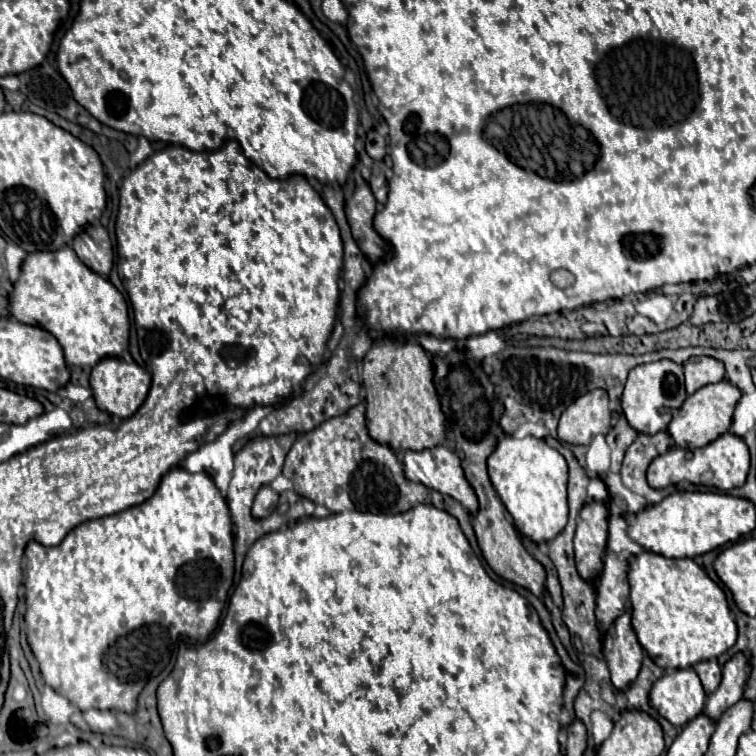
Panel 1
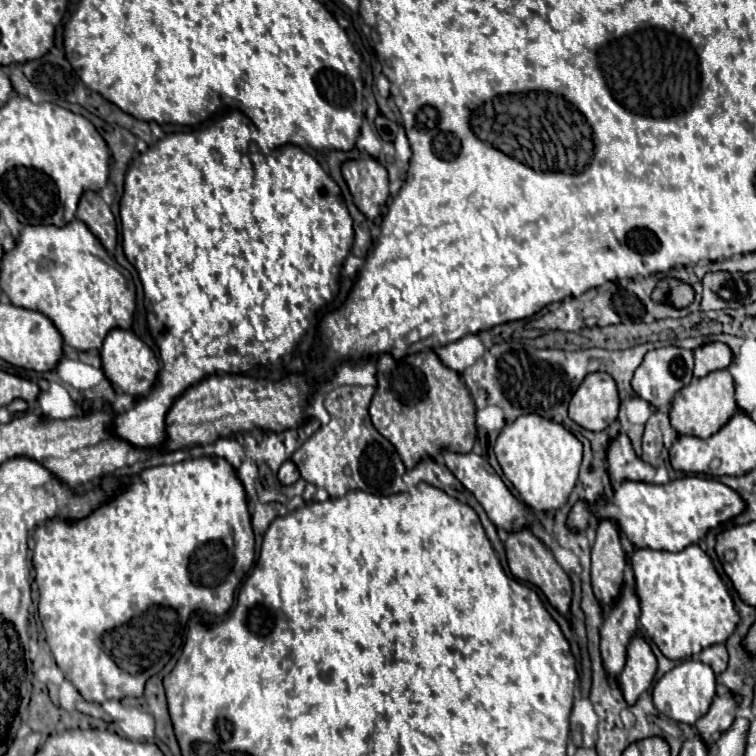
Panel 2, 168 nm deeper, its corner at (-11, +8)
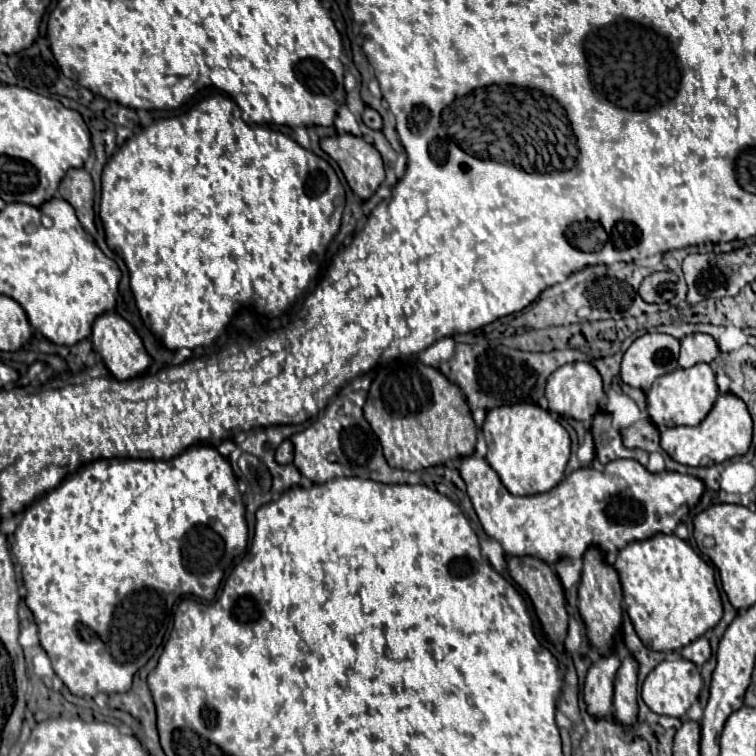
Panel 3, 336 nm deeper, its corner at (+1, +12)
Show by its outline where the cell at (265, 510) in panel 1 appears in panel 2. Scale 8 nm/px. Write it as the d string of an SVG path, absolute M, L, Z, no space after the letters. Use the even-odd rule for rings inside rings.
M286 460L282 464L282 468L278 470L278 478L280 478L282 484L294 484L300 478L300 472L298 472L298 468L292 460Z

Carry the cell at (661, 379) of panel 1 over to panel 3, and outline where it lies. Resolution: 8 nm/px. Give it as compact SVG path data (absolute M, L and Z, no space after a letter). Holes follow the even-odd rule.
M644 334L632 342L622 358L622 382L648 390L652 382L678 370L680 342L668 334Z

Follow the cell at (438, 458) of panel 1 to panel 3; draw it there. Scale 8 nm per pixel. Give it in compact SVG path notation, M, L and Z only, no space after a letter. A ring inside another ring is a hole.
M464 456L460 458L460 476L466 482L468 496L474 504L474 510L484 526L484 532L498 540L508 556L536 556L548 564L554 564L556 560L568 556L568 558L582 558L588 546L598 546L604 554L624 548L630 542L652 538L660 532L674 534L676 526L682 522L682 518L702 500L706 486L700 478L690 474L678 474L678 472L648 472L640 462L636 460L614 460L608 462L606 468L594 470L594 468L580 468L566 476L556 488L534 494L534 496L514 496L510 494L504 484L500 482L498 474L492 470L492 466L484 458L476 456Z

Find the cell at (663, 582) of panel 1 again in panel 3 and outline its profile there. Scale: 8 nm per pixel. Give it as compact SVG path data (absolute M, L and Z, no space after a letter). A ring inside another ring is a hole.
M658 534L654 538L632 542L618 552L614 568L620 574L624 606L636 634L656 652L672 652L688 646L692 640L712 630L722 618L720 592L714 570L678 536Z

